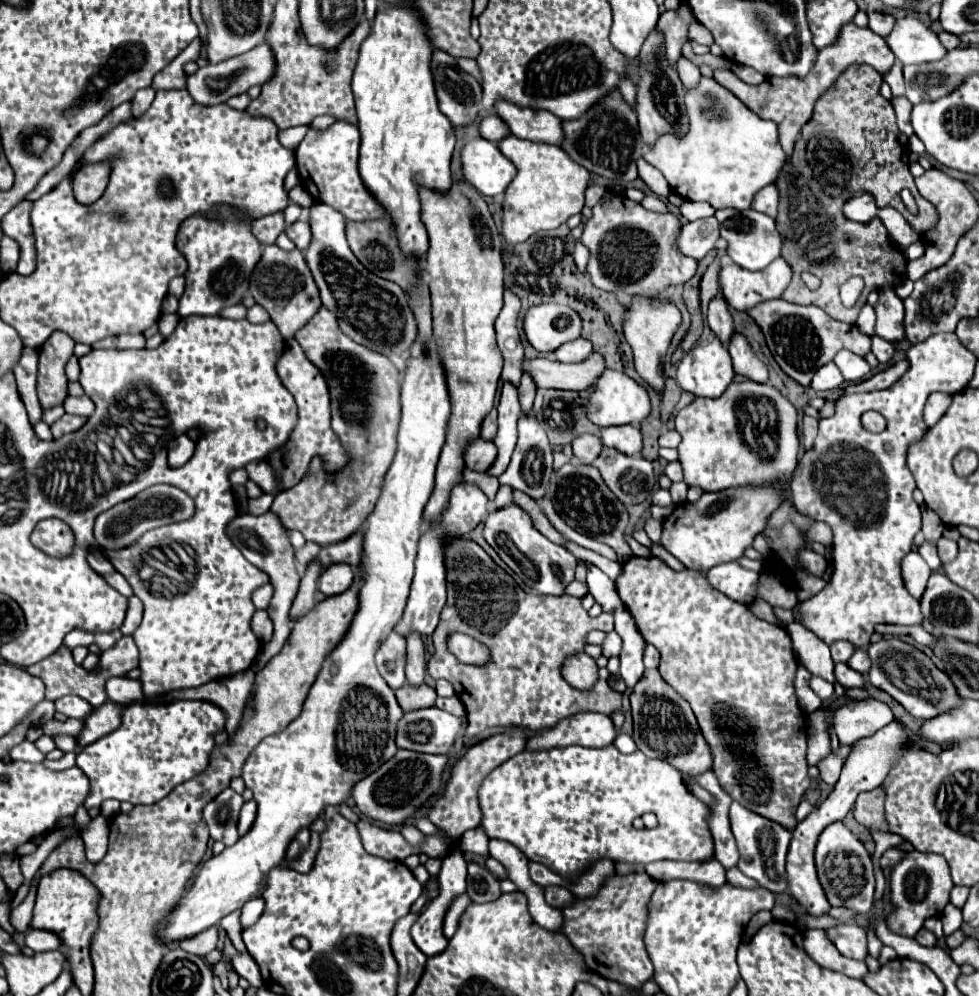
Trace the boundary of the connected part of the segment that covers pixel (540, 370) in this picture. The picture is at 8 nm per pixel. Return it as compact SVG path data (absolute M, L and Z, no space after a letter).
M592 353L588 359L580 363L560 363L552 359L526 359L524 357L524 373L528 373L536 387L542 389L570 389L582 391L596 383L596 377L606 369L602 355Z

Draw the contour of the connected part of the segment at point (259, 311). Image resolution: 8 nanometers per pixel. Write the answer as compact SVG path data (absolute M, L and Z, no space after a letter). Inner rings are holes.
M254 305L254 307L250 307L250 309L248 309L246 319L248 319L250 323L262 323L262 321L270 321L270 315L266 313L266 309L264 309L264 307Z

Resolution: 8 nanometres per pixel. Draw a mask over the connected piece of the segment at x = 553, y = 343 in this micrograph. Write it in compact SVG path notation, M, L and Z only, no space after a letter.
M556 303L534 305L524 315L524 333L530 345L540 351L556 351L570 339L576 339L582 329L582 319L570 307Z

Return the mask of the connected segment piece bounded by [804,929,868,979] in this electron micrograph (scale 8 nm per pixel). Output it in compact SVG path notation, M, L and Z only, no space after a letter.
M808 929L804 933L804 949L818 965L826 969L840 971L854 979L862 979L868 973L868 967L864 961L854 961L838 953L822 929Z

